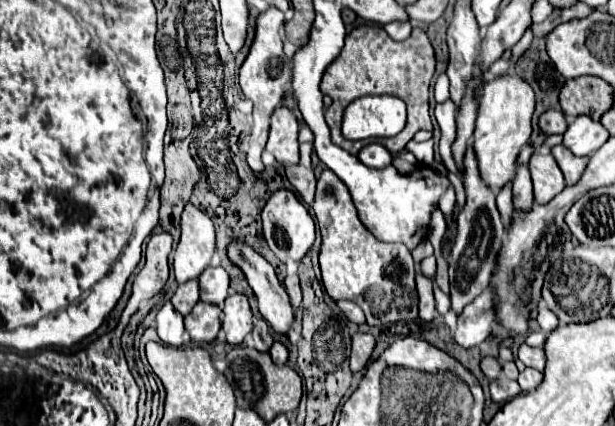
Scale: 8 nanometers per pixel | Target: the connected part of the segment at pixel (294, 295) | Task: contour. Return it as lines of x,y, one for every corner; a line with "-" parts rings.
297,274
287,276
282,282
283,287
285,288
291,305
294,309
301,307
302,303
302,290
300,287
300,280

